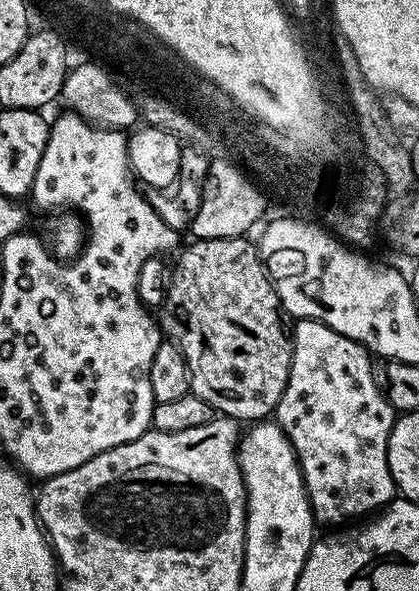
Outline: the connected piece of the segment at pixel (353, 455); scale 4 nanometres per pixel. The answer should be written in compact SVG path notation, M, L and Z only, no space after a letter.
M299 319L294 324L295 333L293 329L290 334L289 379L273 417L285 431L289 443L293 443L316 526L343 527L354 522L351 521L354 517L366 518L372 511L382 510L396 500L395 480L389 471L387 440L397 414L388 403L380 382L379 385L375 382L375 373L371 370L373 357L368 350L320 321Z

